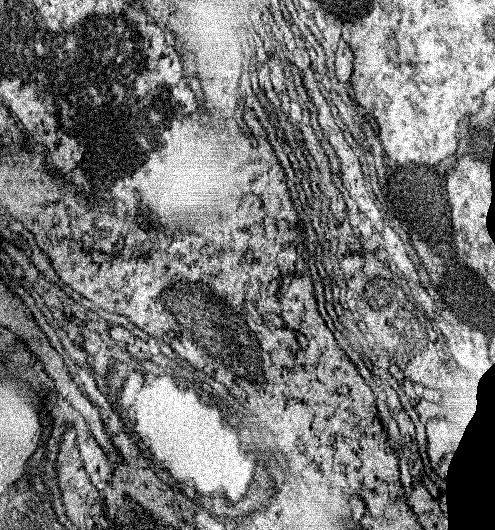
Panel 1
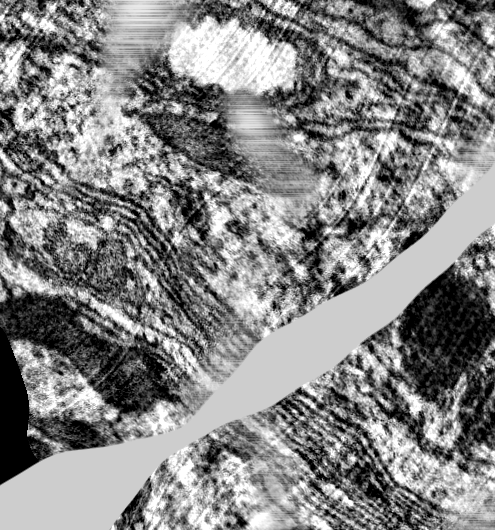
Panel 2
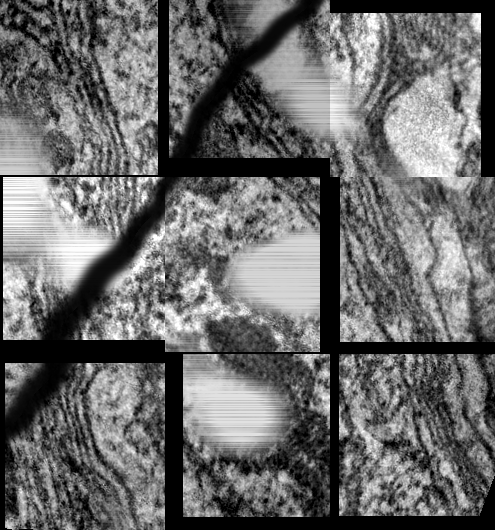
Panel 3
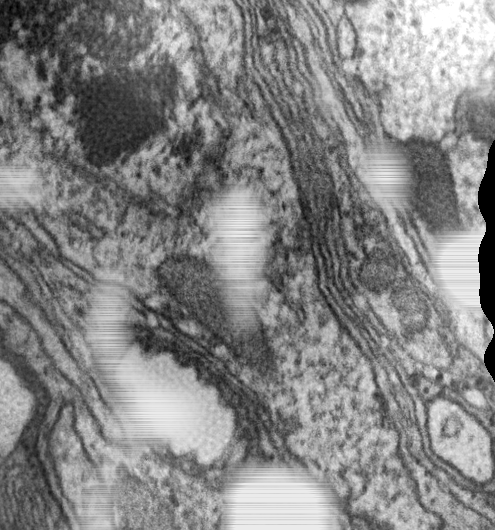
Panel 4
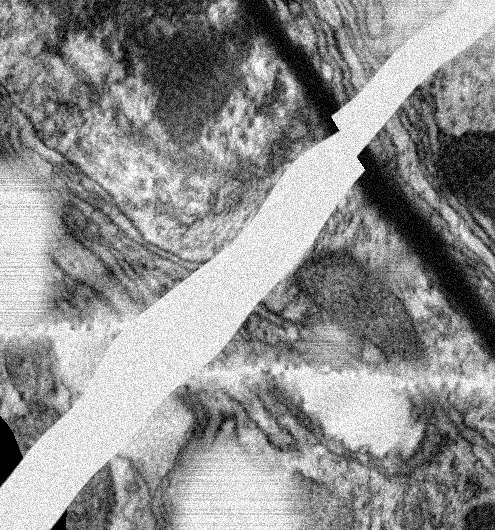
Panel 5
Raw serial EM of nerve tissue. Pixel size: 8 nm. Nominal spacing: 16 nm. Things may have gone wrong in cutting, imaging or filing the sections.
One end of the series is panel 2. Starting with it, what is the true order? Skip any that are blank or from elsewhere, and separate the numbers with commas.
2, 4, 5, 1, 3

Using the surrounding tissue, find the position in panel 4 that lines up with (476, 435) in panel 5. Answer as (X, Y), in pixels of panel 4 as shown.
(297, 461)

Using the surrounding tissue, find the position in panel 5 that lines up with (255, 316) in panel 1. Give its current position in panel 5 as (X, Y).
(399, 279)

